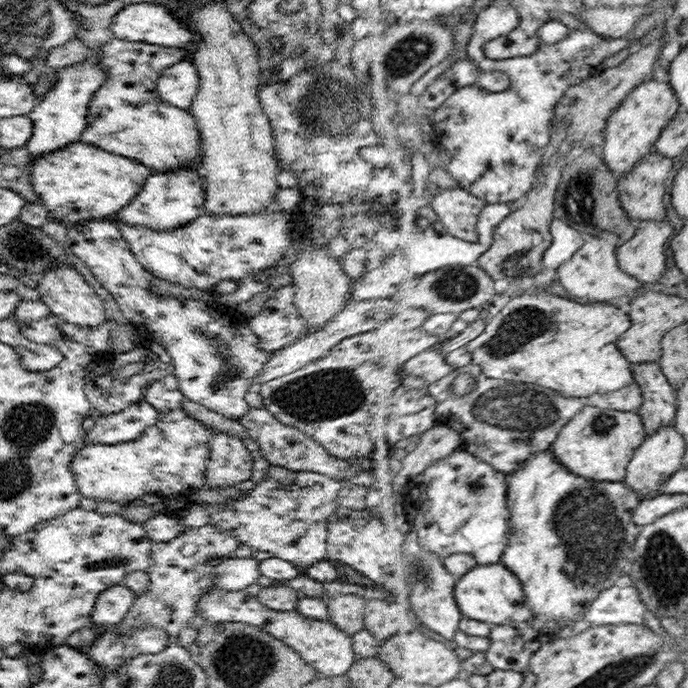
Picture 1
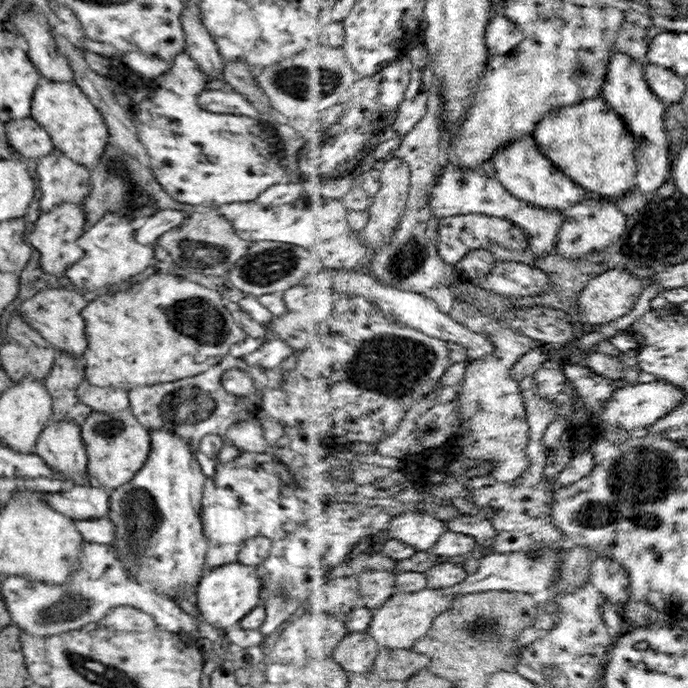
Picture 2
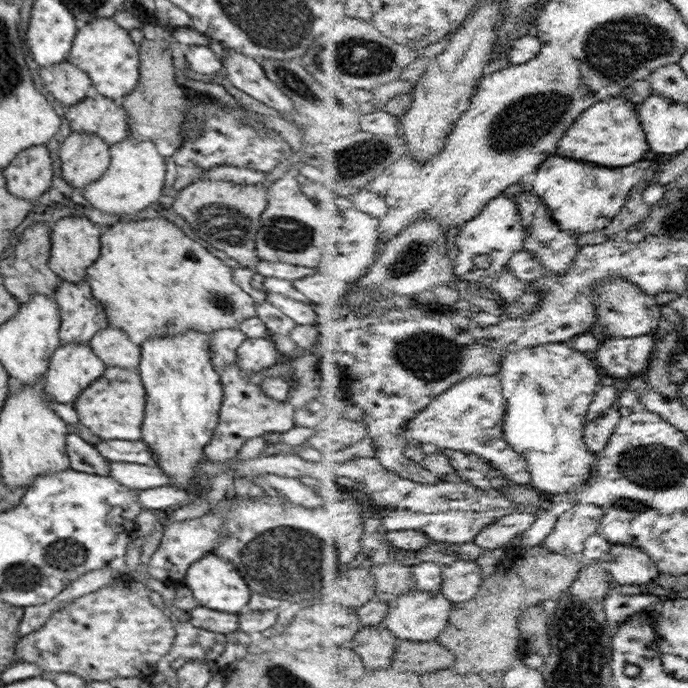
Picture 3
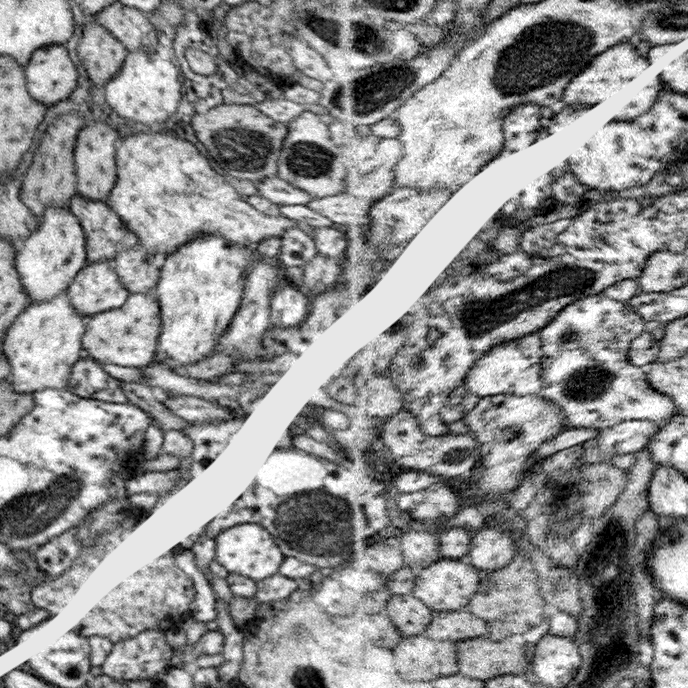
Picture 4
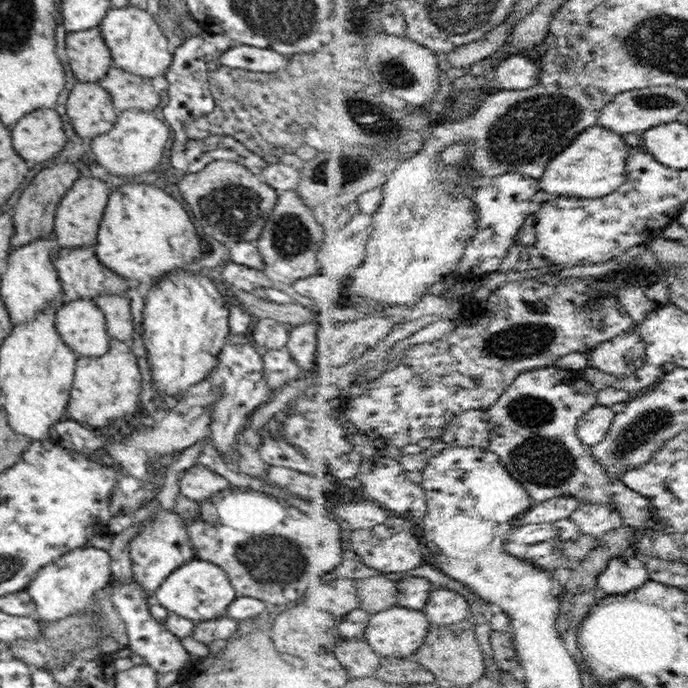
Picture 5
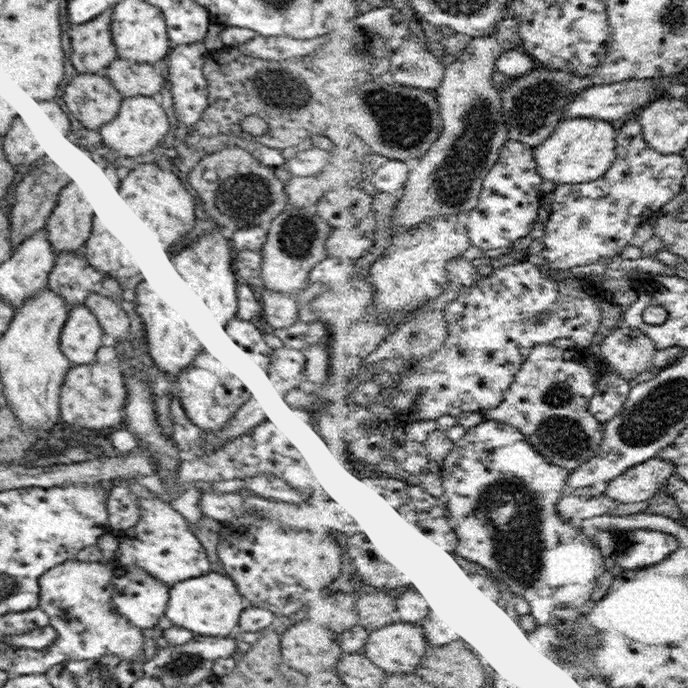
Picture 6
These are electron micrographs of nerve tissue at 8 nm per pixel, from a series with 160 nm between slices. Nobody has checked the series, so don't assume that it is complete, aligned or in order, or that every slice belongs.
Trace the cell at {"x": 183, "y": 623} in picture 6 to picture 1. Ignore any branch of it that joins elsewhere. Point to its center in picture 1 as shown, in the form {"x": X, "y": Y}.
{"x": 491, "y": 593}

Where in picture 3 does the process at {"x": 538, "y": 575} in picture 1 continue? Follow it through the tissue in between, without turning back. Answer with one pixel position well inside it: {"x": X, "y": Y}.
{"x": 183, "y": 398}

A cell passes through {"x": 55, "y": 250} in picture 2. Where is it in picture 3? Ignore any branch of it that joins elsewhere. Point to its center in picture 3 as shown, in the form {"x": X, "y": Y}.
{"x": 83, "y": 157}

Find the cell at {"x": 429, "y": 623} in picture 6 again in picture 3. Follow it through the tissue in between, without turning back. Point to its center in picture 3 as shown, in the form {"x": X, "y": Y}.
{"x": 462, "y": 582}

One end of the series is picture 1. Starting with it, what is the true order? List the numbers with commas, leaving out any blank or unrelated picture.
1, 2, 3, 4, 5, 6

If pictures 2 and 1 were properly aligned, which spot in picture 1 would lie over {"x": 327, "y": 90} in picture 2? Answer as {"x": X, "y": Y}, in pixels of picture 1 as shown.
{"x": 366, "y": 87}

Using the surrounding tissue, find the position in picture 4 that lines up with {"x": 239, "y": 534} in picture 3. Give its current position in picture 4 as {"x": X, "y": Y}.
{"x": 272, "y": 494}

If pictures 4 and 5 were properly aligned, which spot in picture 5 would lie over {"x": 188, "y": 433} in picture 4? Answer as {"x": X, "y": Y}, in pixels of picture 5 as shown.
{"x": 168, "y": 500}

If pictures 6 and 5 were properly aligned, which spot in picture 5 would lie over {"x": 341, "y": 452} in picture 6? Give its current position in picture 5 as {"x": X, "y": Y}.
{"x": 322, "y": 462}

